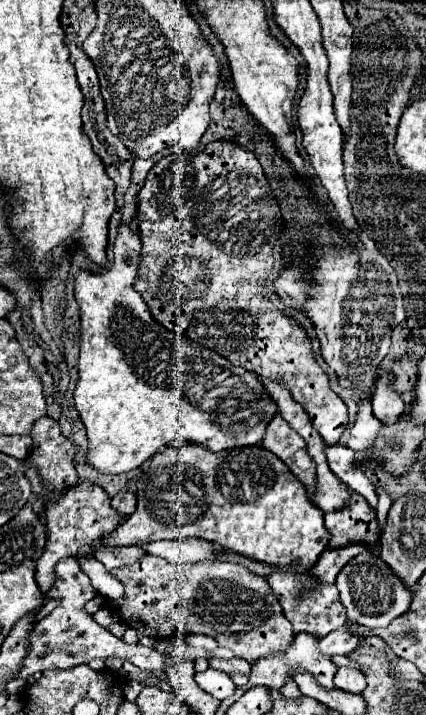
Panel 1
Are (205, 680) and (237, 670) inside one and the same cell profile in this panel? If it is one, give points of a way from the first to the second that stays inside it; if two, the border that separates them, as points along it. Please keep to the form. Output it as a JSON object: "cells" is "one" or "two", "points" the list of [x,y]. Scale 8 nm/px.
{"cells":"two","points":[[210,667],[216,670],[221,670],[222,672],[228,674],[228,676],[232,678],[232,682],[234,682],[234,684],[236,684],[237,687]]}

